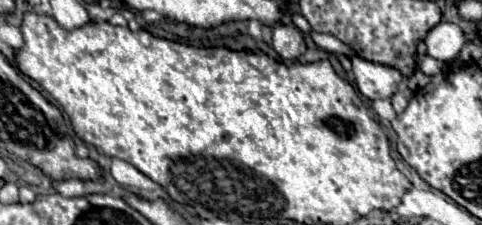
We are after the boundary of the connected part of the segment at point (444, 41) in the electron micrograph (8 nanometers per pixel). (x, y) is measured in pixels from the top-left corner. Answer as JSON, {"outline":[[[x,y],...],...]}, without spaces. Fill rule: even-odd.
{"outline":[[[440,22],[428,32],[424,42],[429,56],[438,60],[454,60],[464,44],[464,32],[456,24]]]}

